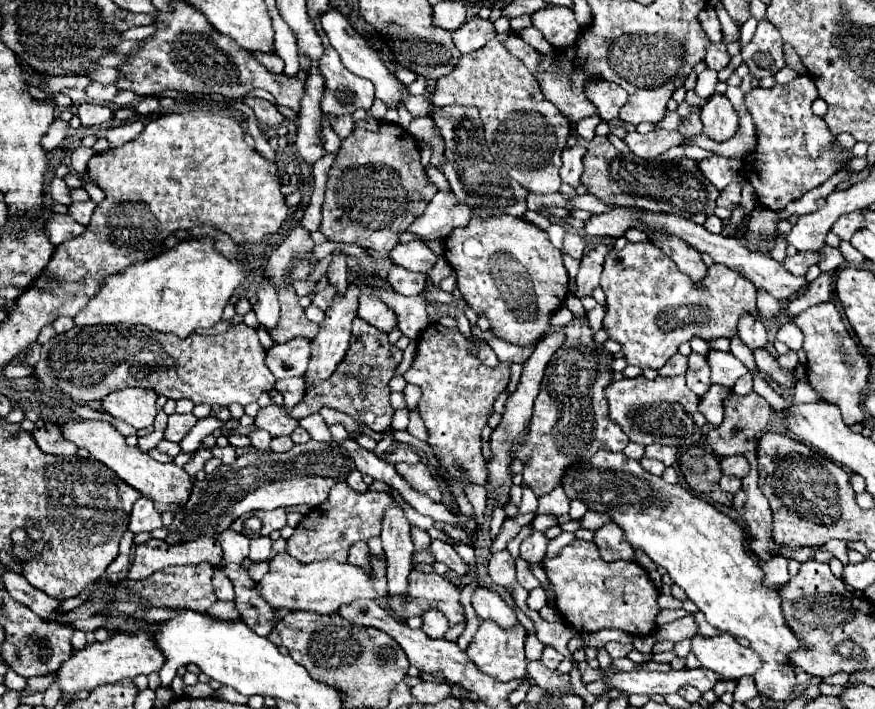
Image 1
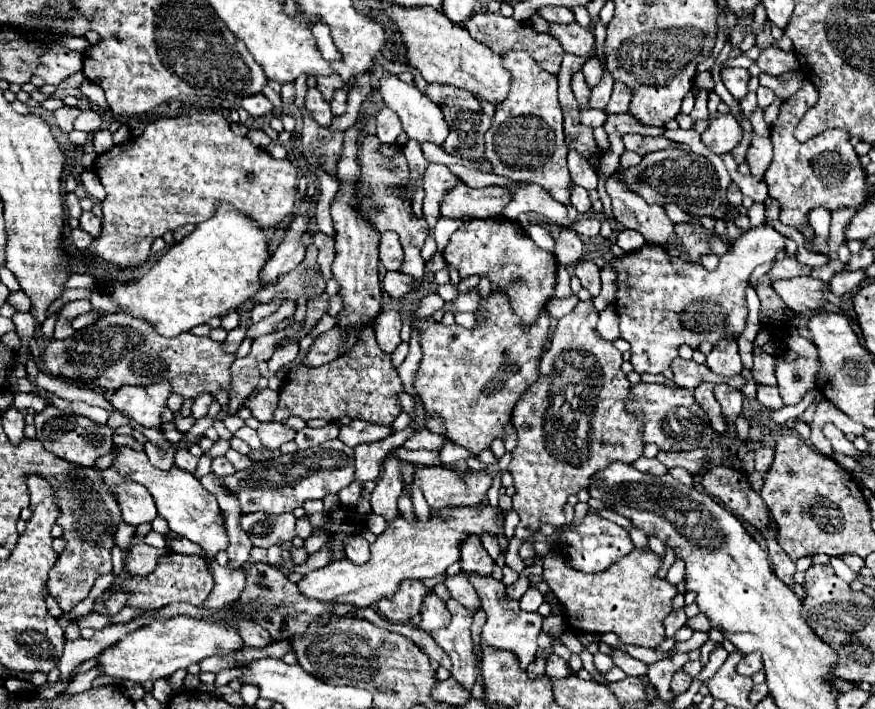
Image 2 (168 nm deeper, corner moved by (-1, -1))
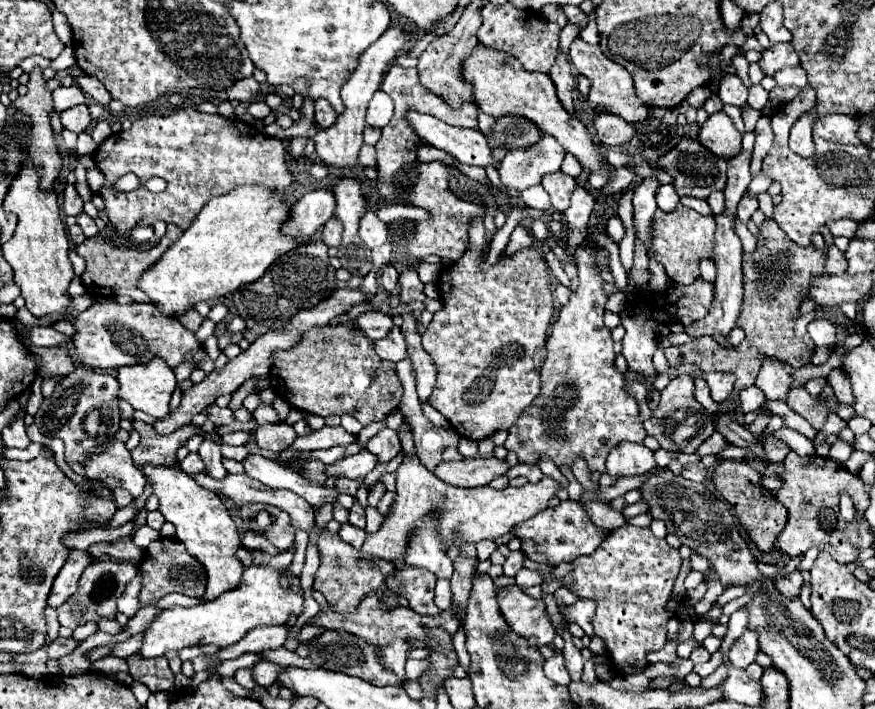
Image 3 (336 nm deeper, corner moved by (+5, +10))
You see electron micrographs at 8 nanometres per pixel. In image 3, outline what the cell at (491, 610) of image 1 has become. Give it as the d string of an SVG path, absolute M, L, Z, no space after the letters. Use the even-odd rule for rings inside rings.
M427 516L425 524L413 532L413 540L409 540L409 556L405 560L409 566L427 568L437 578L447 578L453 574L453 562L445 554L441 538L437 536L435 516Z

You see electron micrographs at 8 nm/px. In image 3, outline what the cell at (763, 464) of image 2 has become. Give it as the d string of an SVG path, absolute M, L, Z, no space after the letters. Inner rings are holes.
M769 436L763 442L763 454L765 454L765 462L781 462L789 452L789 446L781 440L777 440L775 436Z

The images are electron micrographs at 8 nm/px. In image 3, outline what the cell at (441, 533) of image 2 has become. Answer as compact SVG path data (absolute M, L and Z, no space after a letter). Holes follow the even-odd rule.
M407 456L401 462L397 470L397 490L395 500L391 504L391 510L387 512L381 528L373 534L367 534L365 544L361 546L361 552L365 556L379 556L387 562L393 562L397 558L407 556L407 546L411 532L415 530L415 522L423 520L427 514L439 514L437 516L437 532L445 544L445 548L457 546L455 540L461 540L461 544L477 544L479 540L495 540L503 534L507 534L513 526L533 518L537 512L545 510L549 506L549 500L559 490L559 484L553 478L543 478L539 484L525 484L521 488L507 486L505 490L493 490L491 486L481 488L457 488L441 482L437 476L433 476L419 460L417 456Z

